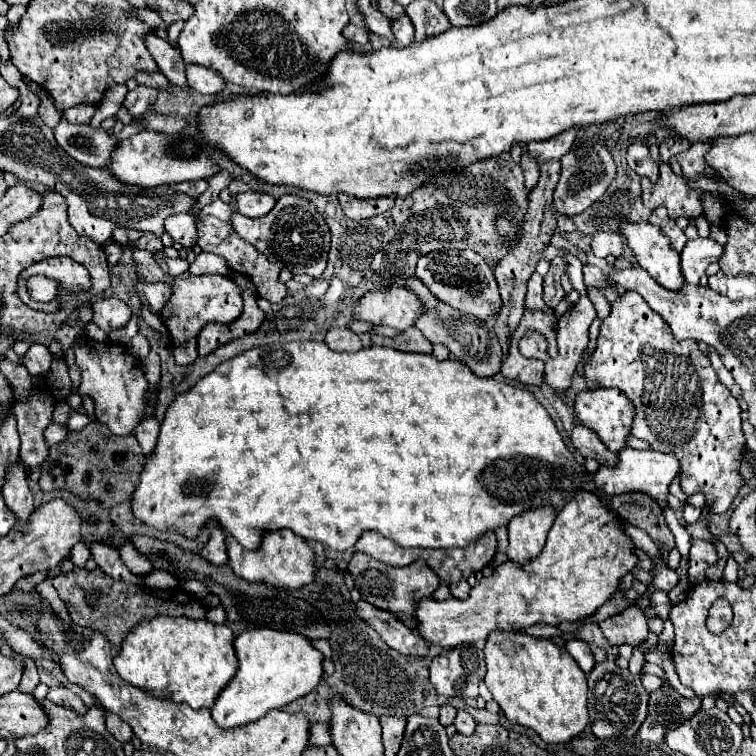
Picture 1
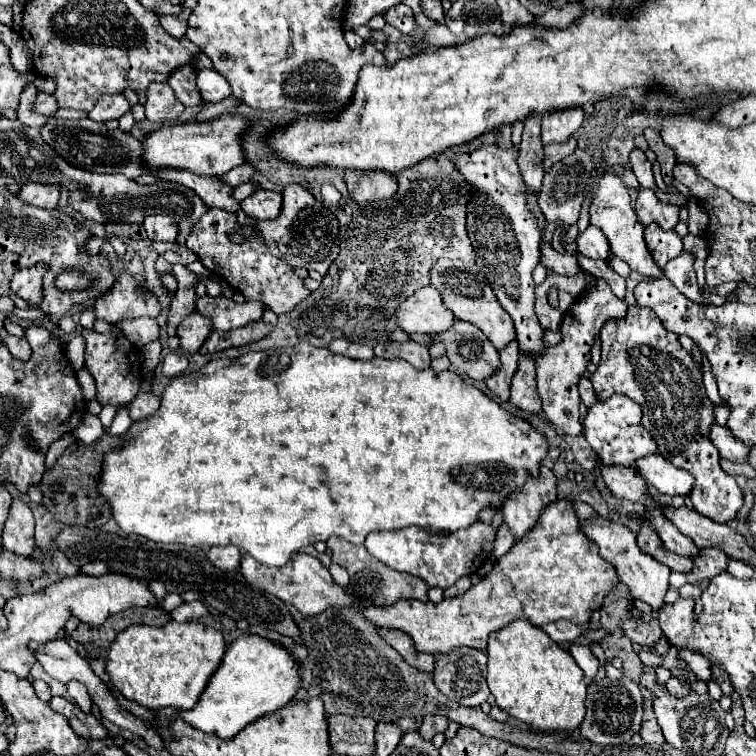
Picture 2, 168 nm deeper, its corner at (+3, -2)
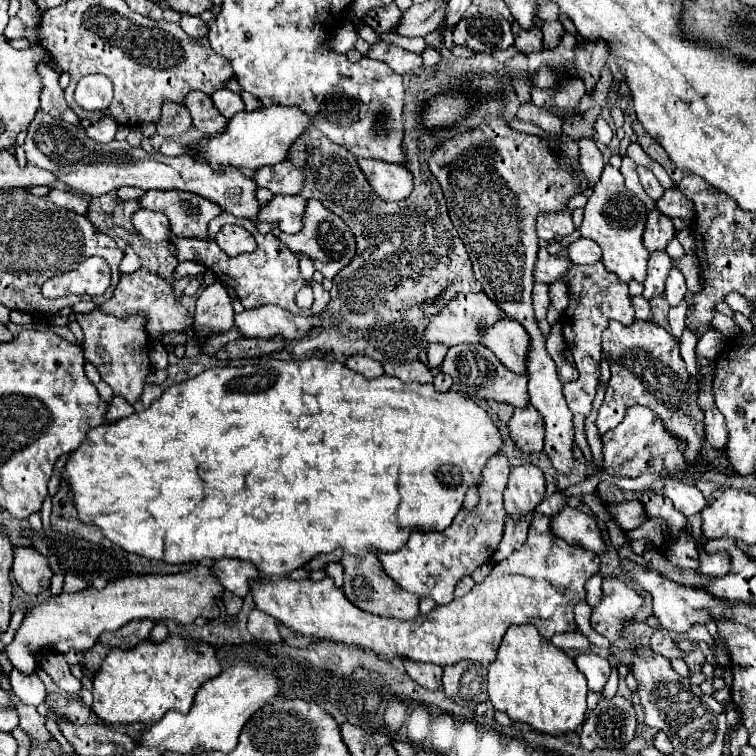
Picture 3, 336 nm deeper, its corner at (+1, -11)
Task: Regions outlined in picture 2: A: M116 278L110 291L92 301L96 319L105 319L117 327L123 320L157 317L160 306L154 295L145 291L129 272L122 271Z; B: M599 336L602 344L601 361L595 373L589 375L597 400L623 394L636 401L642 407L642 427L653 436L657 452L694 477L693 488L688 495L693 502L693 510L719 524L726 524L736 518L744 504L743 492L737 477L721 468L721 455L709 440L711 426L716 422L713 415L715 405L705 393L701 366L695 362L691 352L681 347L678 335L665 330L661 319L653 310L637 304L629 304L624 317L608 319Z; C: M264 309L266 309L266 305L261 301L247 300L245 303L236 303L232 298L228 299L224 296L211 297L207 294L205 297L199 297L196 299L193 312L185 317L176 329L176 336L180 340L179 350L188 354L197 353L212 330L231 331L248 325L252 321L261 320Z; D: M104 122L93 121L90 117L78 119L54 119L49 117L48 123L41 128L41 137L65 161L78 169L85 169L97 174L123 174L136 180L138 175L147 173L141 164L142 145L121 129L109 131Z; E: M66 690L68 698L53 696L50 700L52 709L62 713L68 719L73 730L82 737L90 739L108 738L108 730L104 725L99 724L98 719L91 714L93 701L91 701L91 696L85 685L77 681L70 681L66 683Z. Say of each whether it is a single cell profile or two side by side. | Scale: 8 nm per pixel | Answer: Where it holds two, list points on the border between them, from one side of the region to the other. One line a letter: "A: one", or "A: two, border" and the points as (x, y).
A: one
B: one
C: two, border (192, 312), (204, 315), (210, 322), (212, 329)
D: one
E: two, border (68, 697), (79, 707), (90, 714)

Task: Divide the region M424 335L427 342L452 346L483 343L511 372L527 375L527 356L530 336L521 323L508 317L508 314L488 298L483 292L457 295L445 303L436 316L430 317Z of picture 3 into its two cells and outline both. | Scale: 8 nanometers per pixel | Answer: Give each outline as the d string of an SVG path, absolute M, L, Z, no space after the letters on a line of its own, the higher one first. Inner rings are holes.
M483 292L457 295L445 303L436 316L430 317L424 335L427 342L437 342L449 348L463 344L478 344L482 343L482 336L487 328L494 326L499 319L507 317L508 314L499 304L496 304L495 300L491 300Z
M507 317L487 328L482 336L483 346L489 348L511 372L527 375L530 336L521 323Z

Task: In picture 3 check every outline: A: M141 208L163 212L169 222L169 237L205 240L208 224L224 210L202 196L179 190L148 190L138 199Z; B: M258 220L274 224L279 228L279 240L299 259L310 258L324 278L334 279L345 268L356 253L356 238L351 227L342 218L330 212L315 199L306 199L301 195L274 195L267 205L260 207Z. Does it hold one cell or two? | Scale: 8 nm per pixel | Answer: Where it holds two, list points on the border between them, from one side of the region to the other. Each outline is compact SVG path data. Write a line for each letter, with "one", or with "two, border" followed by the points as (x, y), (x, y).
A: one
B: two, border (308, 199), (302, 215), (303, 224), (301, 229), (295, 233), (280, 233)

